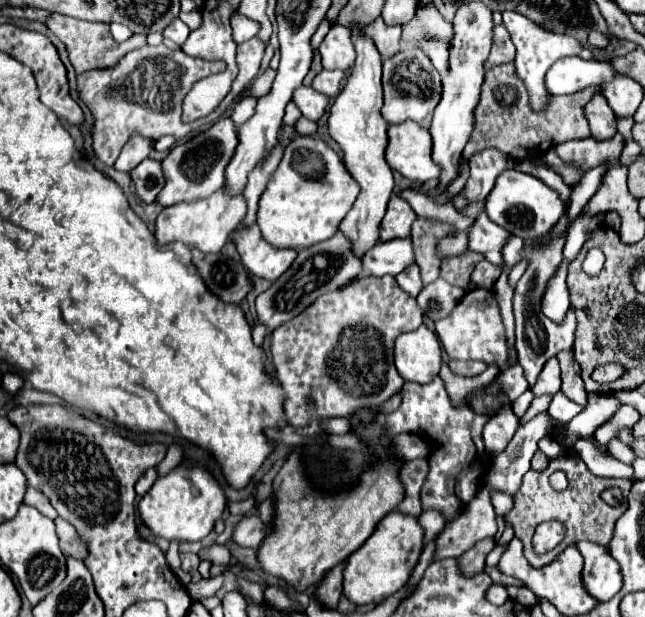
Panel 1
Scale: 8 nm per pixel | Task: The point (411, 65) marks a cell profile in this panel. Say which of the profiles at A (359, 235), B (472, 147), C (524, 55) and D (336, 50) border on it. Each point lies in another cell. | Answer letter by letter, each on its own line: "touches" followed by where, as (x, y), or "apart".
A: touches (383, 96)
B: apart
C: apart
D: apart

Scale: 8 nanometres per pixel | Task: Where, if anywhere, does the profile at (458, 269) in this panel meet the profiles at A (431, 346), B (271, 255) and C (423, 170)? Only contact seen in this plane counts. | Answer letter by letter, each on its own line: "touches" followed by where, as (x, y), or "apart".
A: apart
B: apart
C: apart

